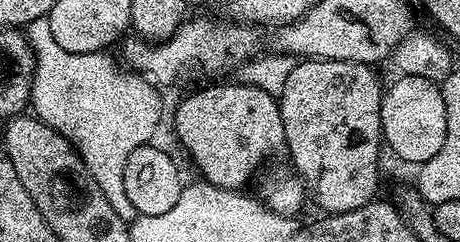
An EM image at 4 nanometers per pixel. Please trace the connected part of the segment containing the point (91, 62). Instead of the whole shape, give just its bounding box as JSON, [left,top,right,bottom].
[26,16,162,224]

